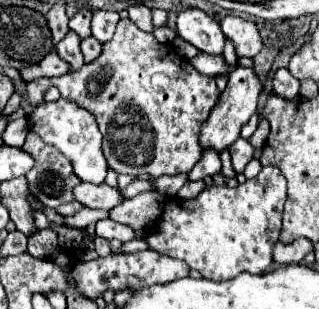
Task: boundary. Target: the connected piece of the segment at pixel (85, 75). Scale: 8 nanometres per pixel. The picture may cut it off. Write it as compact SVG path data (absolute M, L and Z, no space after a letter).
M120 18L114 38L102 44L102 54L90 64L58 78L36 78L36 82L28 82L26 100L32 106L40 106L44 102L44 94L52 86L60 90L62 98L84 106L96 116L104 136L102 150L112 170L132 176L152 174L154 178L164 174L180 174L194 168L202 156L200 142L196 142L196 138L200 138L200 126L220 98L212 76L198 74L196 68L184 56L178 56L170 44L160 44L154 34L140 30L130 18Z

